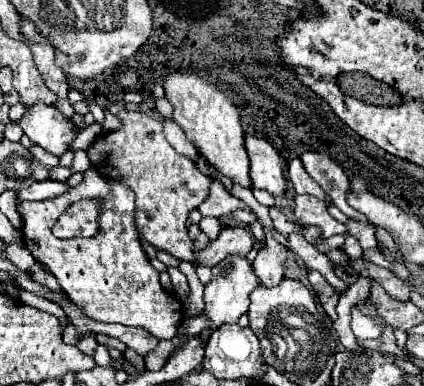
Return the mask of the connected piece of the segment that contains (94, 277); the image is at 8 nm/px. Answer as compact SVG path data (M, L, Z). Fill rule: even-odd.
M88 168L84 172L84 180L70 188L68 192L54 196L50 200L42 200L42 202L22 202L18 206L20 216L24 218L24 244L26 248L32 252L32 256L36 258L36 262L44 264L58 280L60 288L66 292L66 296L92 320L98 322L118 322L124 326L134 326L134 328L144 328L148 334L152 334L158 340L170 340L176 336L176 330L184 318L184 306L178 298L170 296L168 292L162 290L160 282L158 282L158 270L150 264L136 228L134 228L134 194L130 192L130 188L122 188L122 186L114 186L114 182L110 180L102 180L96 172L92 172L92 168ZM80 198L98 198L102 204L100 210L100 232L94 238L68 238L68 240L60 240L52 234L52 226L56 224L58 216L62 212L66 212L66 208L74 202L78 202Z

